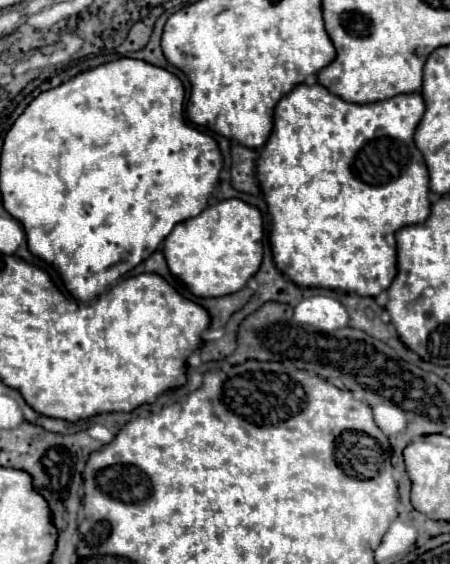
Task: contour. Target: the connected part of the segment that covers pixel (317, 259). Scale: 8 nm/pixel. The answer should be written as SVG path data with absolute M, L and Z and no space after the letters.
M297 85L289 95L281 97L281 101L275 105L273 113L273 133L269 135L263 151L257 157L257 179L259 187L265 195L267 209L271 213L271 233L269 241L273 245L273 261L277 269L287 275L295 285L299 287L325 287L325 289L341 289L347 293L357 293L365 297L377 297L389 285L393 283L397 275L397 251L395 251L395 231L405 225L415 225L423 223L429 213L431 213L431 203L429 203L429 173L425 169L425 161L421 157L421 151L415 147L413 133L417 123L421 121L425 113L425 103L421 93L409 93L409 95L395 95L391 99L367 103L367 105L357 105L357 103L347 103L339 99L337 95L329 93L323 85Z

